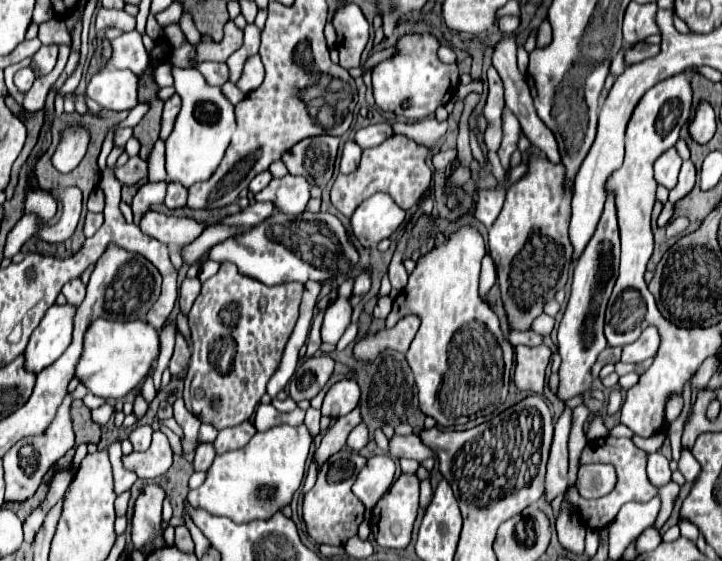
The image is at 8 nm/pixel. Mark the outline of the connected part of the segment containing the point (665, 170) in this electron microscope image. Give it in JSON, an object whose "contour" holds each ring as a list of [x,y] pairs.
{"contour":[[[669,148],[655,162],[655,180],[665,188],[675,188],[679,168],[681,168],[681,158],[675,148]]]}

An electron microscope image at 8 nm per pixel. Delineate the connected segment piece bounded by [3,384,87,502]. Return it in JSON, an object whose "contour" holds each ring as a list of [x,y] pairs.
{"contour":[[[77,386],[73,394],[69,394],[65,398],[65,402],[61,404],[57,418],[53,420],[53,424],[47,428],[45,434],[41,436],[31,436],[31,438],[23,438],[21,442],[17,442],[5,456],[3,456],[3,466],[5,466],[5,482],[7,482],[7,492],[5,492],[5,502],[19,502],[19,500],[27,500],[31,498],[37,488],[43,482],[43,476],[47,474],[47,470],[69,450],[75,446],[75,432],[71,428],[71,416],[69,416],[69,406],[73,398],[83,398],[87,394],[85,386]]]}

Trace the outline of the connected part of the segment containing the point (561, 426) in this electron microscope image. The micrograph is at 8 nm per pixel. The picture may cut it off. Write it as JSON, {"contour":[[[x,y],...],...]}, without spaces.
{"contour":[[[565,406],[561,418],[555,424],[555,436],[551,446],[551,456],[547,464],[547,482],[545,482],[545,498],[551,502],[557,494],[563,494],[567,488],[567,442],[571,434],[573,410]]]}

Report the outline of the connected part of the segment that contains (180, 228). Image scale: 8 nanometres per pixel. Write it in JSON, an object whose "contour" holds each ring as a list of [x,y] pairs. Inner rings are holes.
{"contour":[[[147,212],[139,224],[139,228],[147,234],[153,236],[165,244],[179,244],[185,246],[193,242],[201,232],[203,224],[191,220],[191,218],[175,218],[175,216],[165,216],[159,212]]]}

